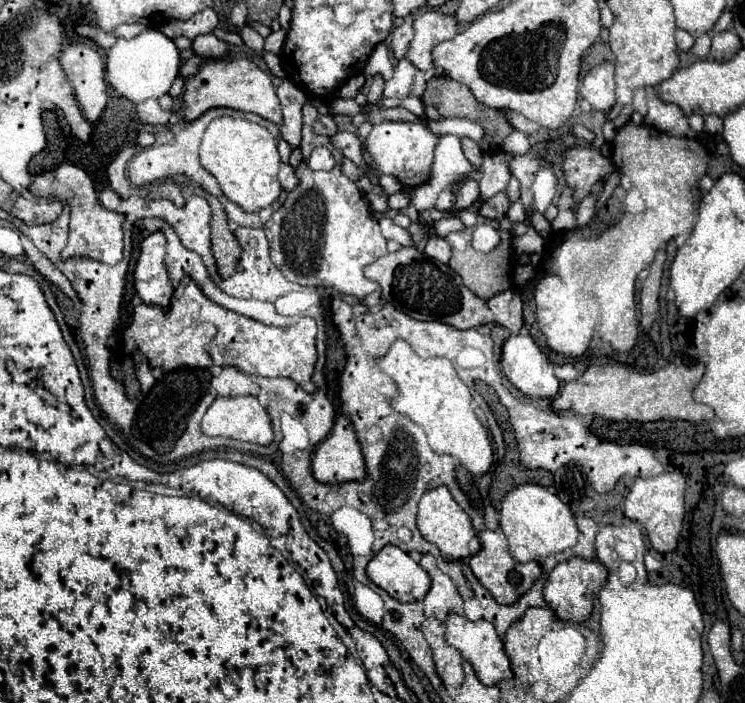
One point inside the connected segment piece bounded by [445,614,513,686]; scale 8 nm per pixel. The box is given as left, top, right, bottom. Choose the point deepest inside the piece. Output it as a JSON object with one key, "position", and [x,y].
{"position":[478,642]}

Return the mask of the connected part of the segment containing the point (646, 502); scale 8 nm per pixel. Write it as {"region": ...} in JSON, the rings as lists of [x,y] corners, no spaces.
{"region":[[[663,472],[659,478],[637,478],[625,498],[625,516],[635,520],[649,536],[653,550],[667,554],[677,548],[681,522],[685,516],[685,478],[681,472]]]}

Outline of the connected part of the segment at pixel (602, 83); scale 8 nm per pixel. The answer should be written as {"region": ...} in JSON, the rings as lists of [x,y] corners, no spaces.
{"region":[[[611,62],[593,66],[583,78],[579,92],[595,110],[609,112],[615,106],[615,66]]]}

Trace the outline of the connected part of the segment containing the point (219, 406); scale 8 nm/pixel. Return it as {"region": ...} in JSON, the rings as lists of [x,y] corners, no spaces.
{"region":[[[237,396],[237,398],[215,398],[201,420],[201,432],[205,436],[223,436],[245,440],[261,446],[269,446],[273,442],[273,426],[267,410],[259,404],[255,396]]]}

